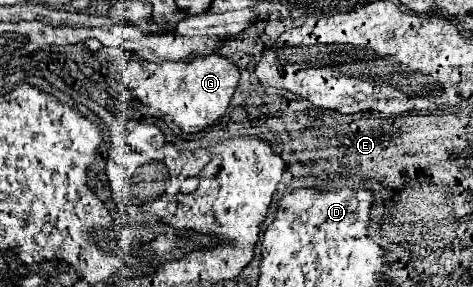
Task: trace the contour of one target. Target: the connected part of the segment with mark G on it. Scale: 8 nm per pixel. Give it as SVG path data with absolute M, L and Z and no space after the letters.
M132 54L120 76L124 78L122 84L128 86L140 102L158 108L162 114L170 114L174 124L182 132L196 134L206 126L214 124L216 120L220 120L220 116L224 116L230 98L234 94L234 88L238 84L240 70L230 58L220 54L208 54L208 56L192 54L190 60L162 62L162 64L138 60L136 54Z

